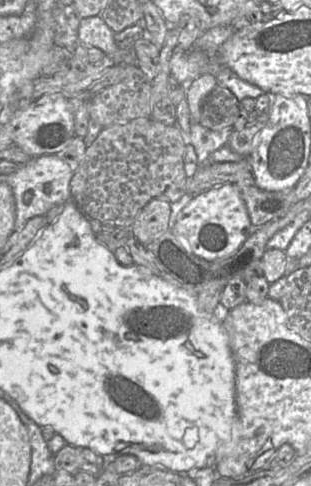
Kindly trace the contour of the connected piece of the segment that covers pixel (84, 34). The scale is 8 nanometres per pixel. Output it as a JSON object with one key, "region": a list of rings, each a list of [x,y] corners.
{"region":[[[100,16],[80,19],[79,43],[102,50],[108,57],[113,58],[116,63],[138,66],[135,51],[120,49],[114,40],[114,34]]]}

